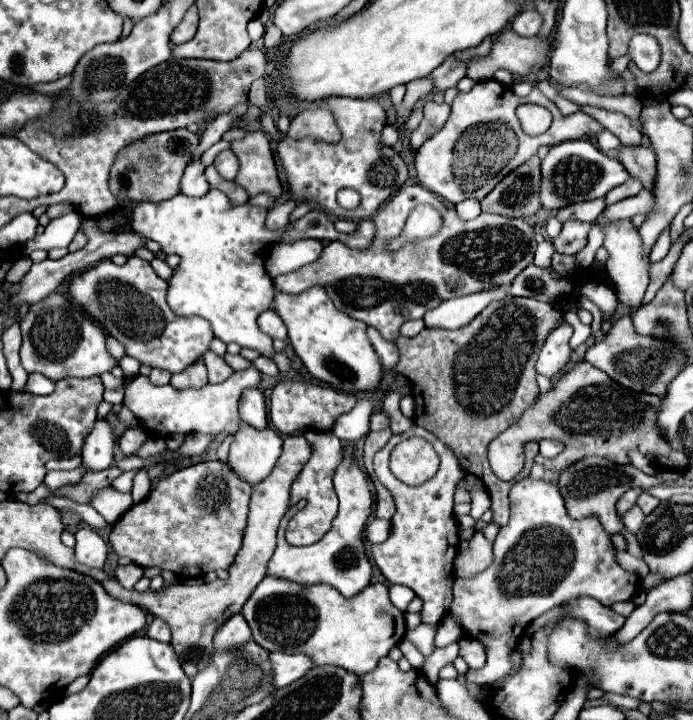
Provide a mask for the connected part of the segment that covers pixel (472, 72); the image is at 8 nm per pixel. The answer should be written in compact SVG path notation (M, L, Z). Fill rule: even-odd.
M506 28L494 38L492 50L486 56L470 58L468 76L476 80L490 80L498 68L506 68L516 76L524 76L532 70L534 64L542 66L546 62L548 50L548 40L522 38Z

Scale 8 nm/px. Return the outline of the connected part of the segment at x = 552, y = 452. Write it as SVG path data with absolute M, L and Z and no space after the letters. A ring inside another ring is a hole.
M540 440L538 446L540 446L540 454L542 454L544 458L554 458L554 456L558 456L558 454L562 452L562 448L564 448L564 444L562 444L560 440Z

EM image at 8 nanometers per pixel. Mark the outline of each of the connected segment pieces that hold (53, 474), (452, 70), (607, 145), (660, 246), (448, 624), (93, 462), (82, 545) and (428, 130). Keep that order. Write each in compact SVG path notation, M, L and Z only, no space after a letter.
M76 468L76 470L50 470L44 478L44 484L54 490L54 488L60 488L60 486L66 486L66 484L76 484L82 480L82 468Z
M448 56L432 74L432 82L434 82L434 102L442 102L444 100L444 90L452 88L458 84L460 78L466 76L466 64L456 60L454 56Z
M602 130L602 132L598 134L598 146L600 146L602 150L612 150L612 148L618 148L618 146L620 146L620 140L618 140L612 132Z
M664 230L650 252L650 262L660 262L668 254L668 250L670 250L670 238L668 238L668 230Z
M446 614L438 626L438 634L436 634L436 646L448 646L452 642L458 642L462 638L462 628L456 624L456 620Z
M98 420L94 430L86 436L82 446L82 466L88 472L96 472L100 468L108 468L114 460L114 432L106 420Z
M76 538L74 558L88 568L102 568L106 562L106 542L102 538Z
M424 108L424 120L422 124L412 132L410 136L410 152L418 152L418 148L446 124L450 116L450 108Z

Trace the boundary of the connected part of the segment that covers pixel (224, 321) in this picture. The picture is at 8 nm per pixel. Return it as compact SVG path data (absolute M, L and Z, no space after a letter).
M210 188L200 198L176 194L162 202L138 202L128 216L132 232L158 242L164 254L180 256L166 294L176 316L200 316L210 322L214 336L222 342L254 348L262 356L274 354L272 338L256 324L256 318L272 306L274 298L274 284L264 268L266 250L280 242L294 224L294 220L288 220L284 228L270 230L264 224L266 214L268 208L248 202L240 206L232 204L224 192Z

